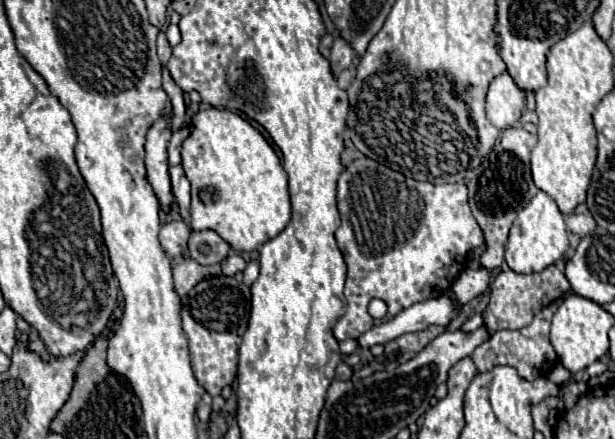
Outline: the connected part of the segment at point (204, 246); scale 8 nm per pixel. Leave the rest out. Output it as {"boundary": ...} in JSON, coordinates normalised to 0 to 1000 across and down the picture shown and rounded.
{"boundary":[[[312,526],[306,576],[325,595],[325,604],[358,599],[374,572],[374,558],[348,526]]]}

